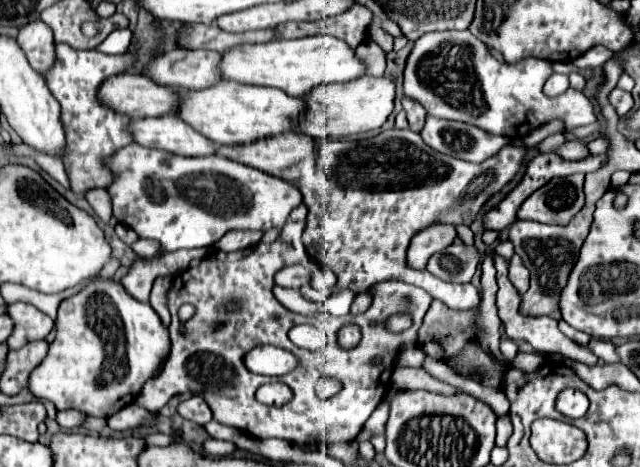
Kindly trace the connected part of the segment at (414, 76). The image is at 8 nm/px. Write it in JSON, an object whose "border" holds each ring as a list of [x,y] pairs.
{"border":[[[437,30],[423,34],[419,40],[413,42],[413,48],[405,62],[403,72],[403,92],[421,102],[425,110],[437,118],[445,120],[459,120],[465,124],[473,124],[483,128],[491,134],[501,134],[507,138],[523,138],[531,130],[547,124],[551,120],[561,120],[567,128],[583,126],[595,122],[593,104],[583,96],[583,92],[569,88],[565,94],[549,98],[543,94],[543,84],[551,76],[551,62],[541,58],[525,58],[517,64],[499,62],[489,54],[489,48],[477,40],[469,30]]]}

